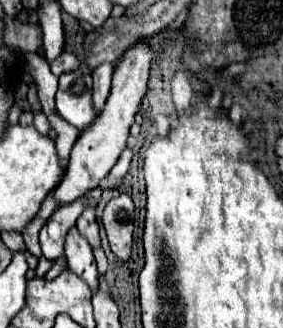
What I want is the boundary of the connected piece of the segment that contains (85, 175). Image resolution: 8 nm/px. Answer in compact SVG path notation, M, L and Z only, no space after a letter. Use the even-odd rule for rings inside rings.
M141 39L133 49L125 49L123 57L119 59L115 73L113 73L113 85L109 99L105 103L105 109L101 111L101 117L97 117L77 139L77 143L71 149L69 167L65 173L65 179L57 185L53 191L55 199L61 203L73 203L75 199L83 197L91 189L99 185L99 181L111 171L111 167L117 163L121 151L127 147L129 127L135 123L135 113L139 111L141 99L147 93L147 81L149 81L149 69L151 69L151 45L147 39Z

